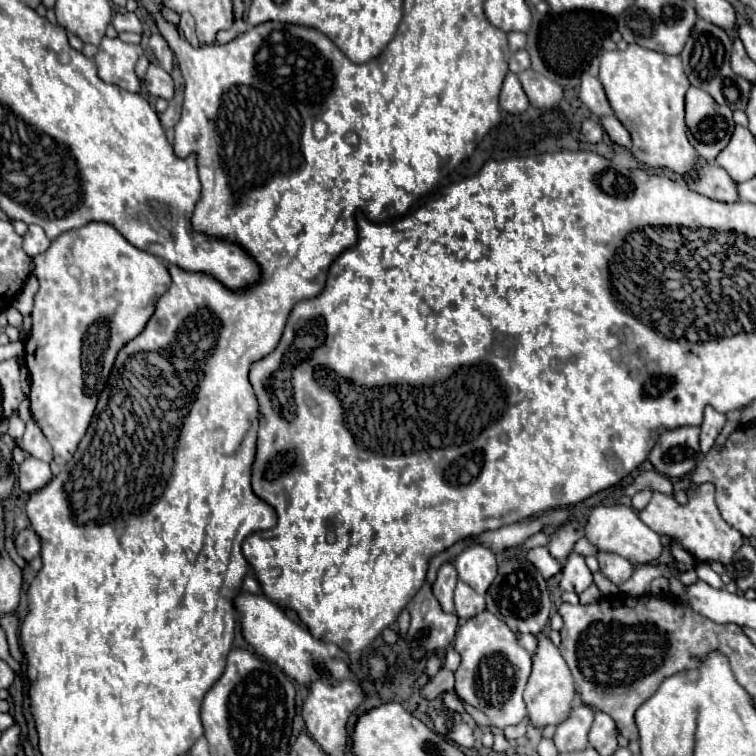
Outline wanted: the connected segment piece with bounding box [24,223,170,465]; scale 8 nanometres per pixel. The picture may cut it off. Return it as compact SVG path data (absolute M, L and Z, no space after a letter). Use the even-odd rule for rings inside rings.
M88 223L88 225L80 227L80 229L72 229L72 231L62 233L56 241L52 241L52 245L50 245L50 249L48 249L46 253L34 257L34 271L32 271L32 273L38 277L40 289L38 289L38 293L36 293L36 297L34 297L32 331L30 331L28 341L24 343L24 353L26 353L26 355L24 355L24 361L28 363L26 367L28 367L28 371L30 371L30 411L32 411L32 417L36 419L36 423L40 425L42 433L46 435L46 439L50 441L50 445L52 445L52 449L54 449L54 461L56 461L58 465L64 465L64 463L68 463L68 461L72 459L72 455L74 455L74 451L76 451L76 447L78 447L82 435L86 433L86 429L88 429L88 425L90 425L90 419L92 419L94 409L96 409L96 403L98 403L98 395L102 393L102 387L106 387L106 379L108 379L108 375L110 375L110 371L112 371L112 367L114 367L114 359L116 359L118 351L120 351L130 339L138 337L138 335L144 331L144 327L146 327L150 315L154 313L156 301L158 301L160 295L170 287L170 273L168 273L168 265L166 265L162 259L158 259L156 255L146 253L146 251L134 247L132 243L128 243L128 241L126 241L112 225L108 225L108 223ZM70 269L80 269L80 277L74 277L74 275L70 273Z

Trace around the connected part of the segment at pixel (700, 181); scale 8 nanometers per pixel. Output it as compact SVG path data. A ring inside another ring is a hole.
M718 165L700 167L696 171L696 175L690 179L690 185L694 191L698 191L714 201L726 201L726 203L740 201L736 181L730 179L730 175Z

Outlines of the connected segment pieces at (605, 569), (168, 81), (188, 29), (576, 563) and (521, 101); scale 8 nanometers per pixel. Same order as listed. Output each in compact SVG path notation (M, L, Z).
M598 553L596 559L600 563L600 571L604 573L604 577L614 585L622 585L626 579L630 579L634 571L628 559L614 553Z
M152 65L148 67L148 73L146 73L146 87L148 87L148 93L152 97L162 97L166 101L170 101L174 97L174 81L170 77L170 73L162 71L158 65Z
M182 13L182 15L180 15L178 29L180 29L180 33L186 37L186 41L188 41L192 47L198 47L198 39L196 39L196 33L194 33L194 19L192 19L190 13Z
M570 553L562 571L562 581L560 581L560 589L562 591L574 591L574 593L582 593L584 589L588 589L592 585L592 573L584 563L582 555Z
M508 73L500 91L500 107L508 113L524 113L528 109L526 93L516 77L516 73Z

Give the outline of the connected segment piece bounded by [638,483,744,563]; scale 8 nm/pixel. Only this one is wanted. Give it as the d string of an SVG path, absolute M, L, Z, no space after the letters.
M704 483L698 487L692 487L688 491L688 503L680 505L674 495L666 495L660 491L654 491L652 501L642 509L640 519L658 535L668 535L676 539L696 561L720 561L730 563L732 555L742 547L744 537L740 531L730 527L722 517L714 503L714 485Z

